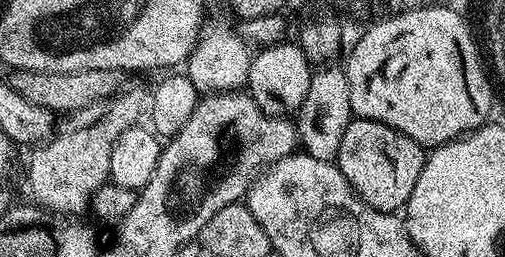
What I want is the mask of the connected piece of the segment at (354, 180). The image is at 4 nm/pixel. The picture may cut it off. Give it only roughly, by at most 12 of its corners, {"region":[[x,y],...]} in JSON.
{"region":[[354,117],[335,162],[367,205],[397,213],[426,148]]}

